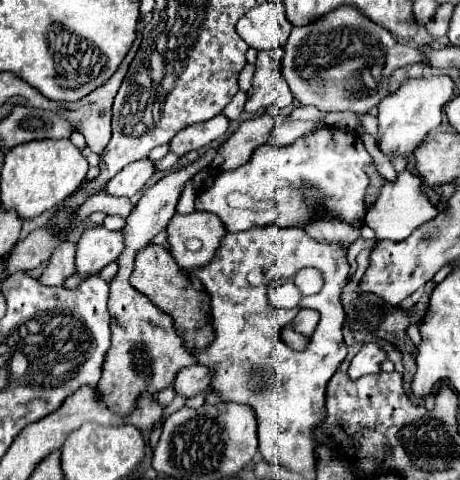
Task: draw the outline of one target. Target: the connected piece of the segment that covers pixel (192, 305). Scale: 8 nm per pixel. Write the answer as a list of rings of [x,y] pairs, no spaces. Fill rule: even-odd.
[[[146,245],[138,251],[134,261],[134,271],[130,277],[130,285],[146,295],[158,309],[172,317],[176,333],[182,337],[184,345],[192,351],[204,349],[214,341],[214,329],[210,325],[210,299],[204,291],[196,289],[190,277],[180,269],[172,257],[172,253],[160,245]]]

